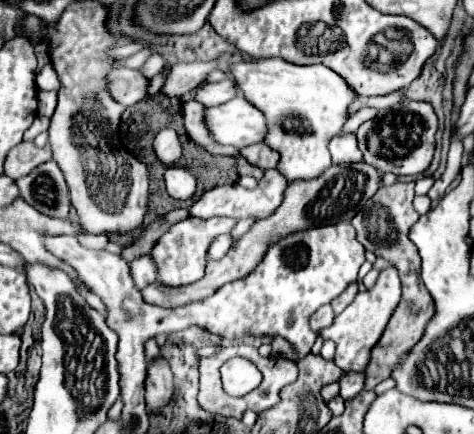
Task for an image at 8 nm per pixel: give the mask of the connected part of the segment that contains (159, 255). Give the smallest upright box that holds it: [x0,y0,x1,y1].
[150,216,236,286]

